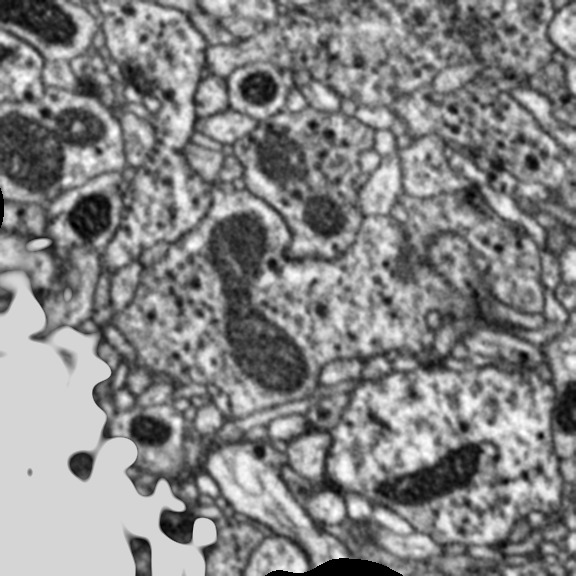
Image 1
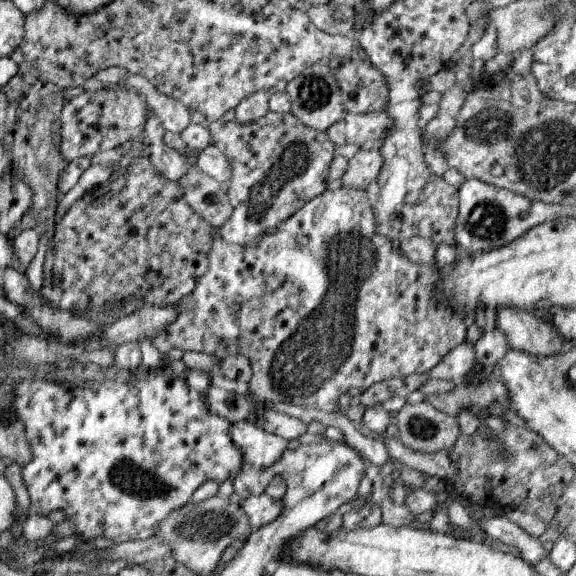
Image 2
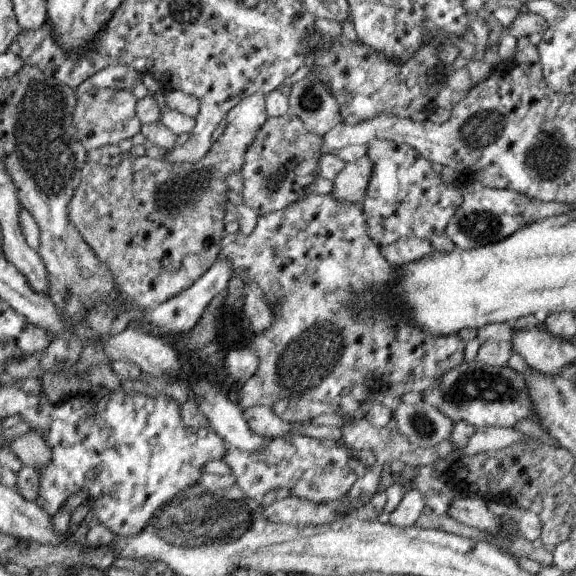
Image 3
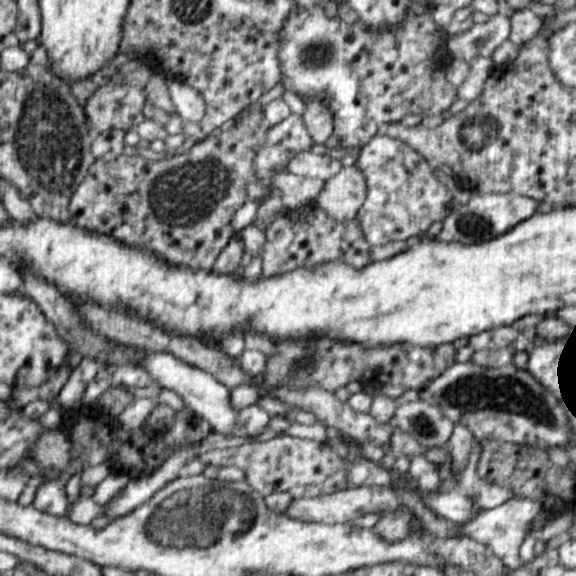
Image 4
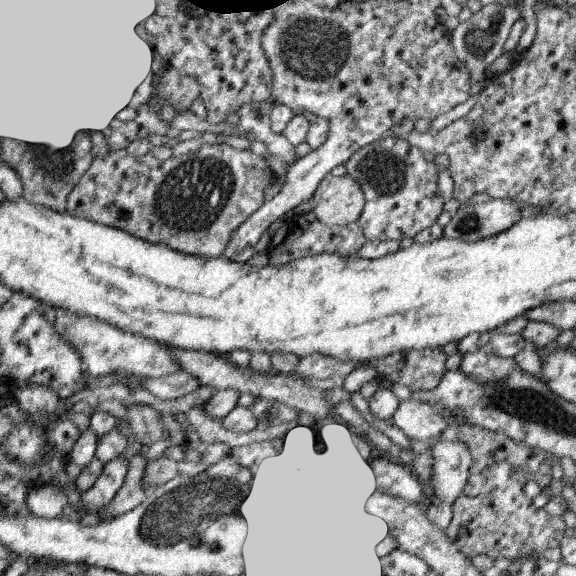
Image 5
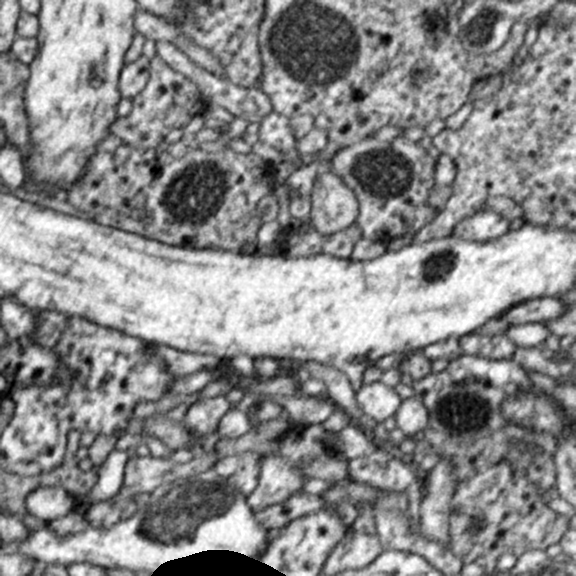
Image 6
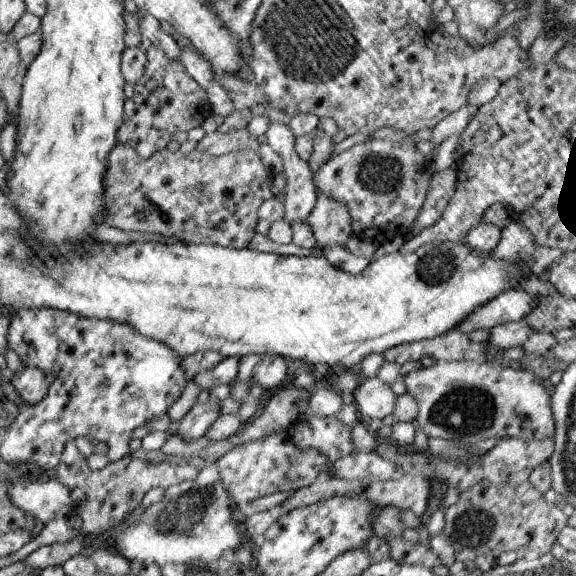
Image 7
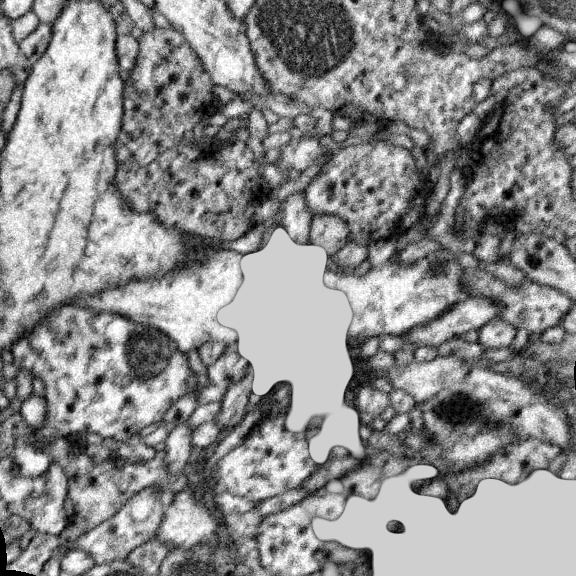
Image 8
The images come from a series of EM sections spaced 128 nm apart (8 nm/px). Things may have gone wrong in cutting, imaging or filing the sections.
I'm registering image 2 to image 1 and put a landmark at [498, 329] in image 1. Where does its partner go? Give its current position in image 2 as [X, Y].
[77, 329]

